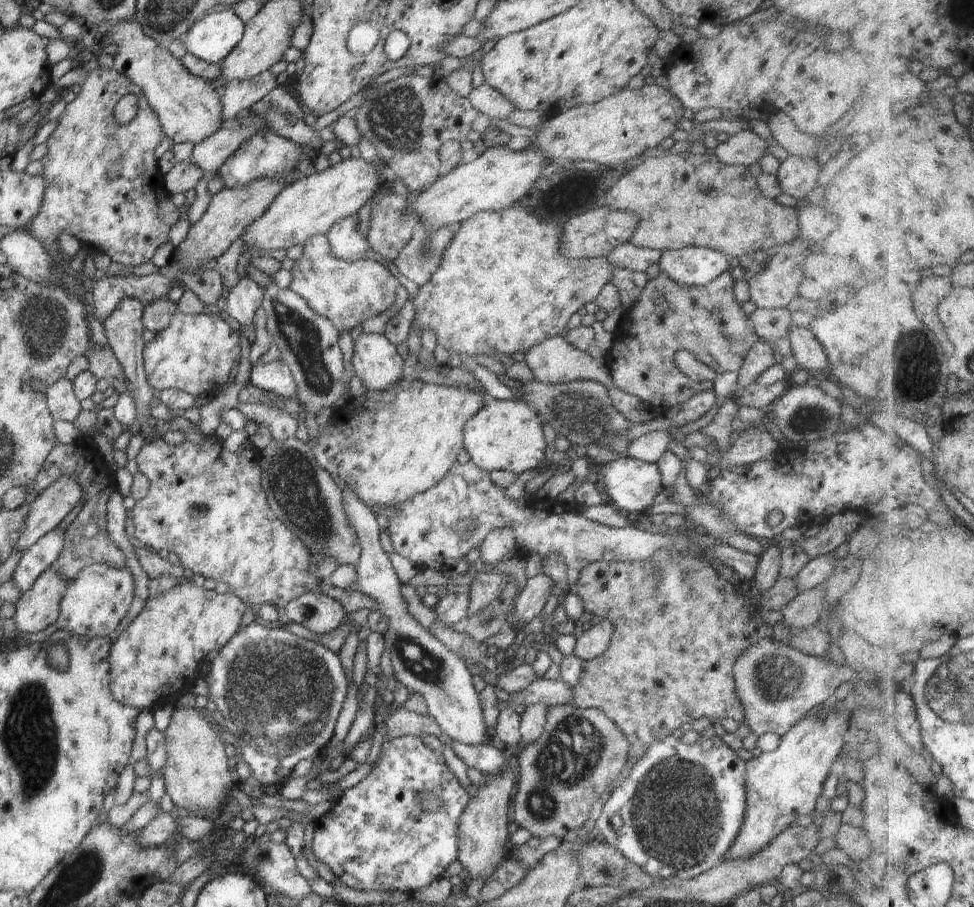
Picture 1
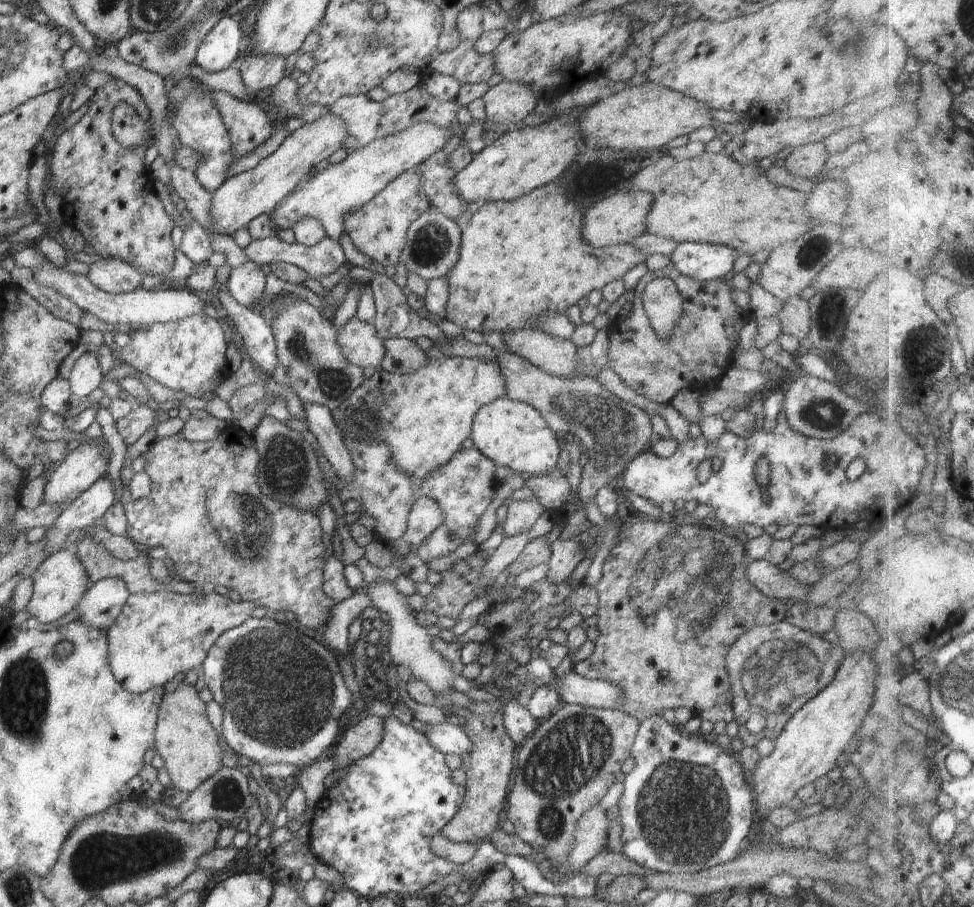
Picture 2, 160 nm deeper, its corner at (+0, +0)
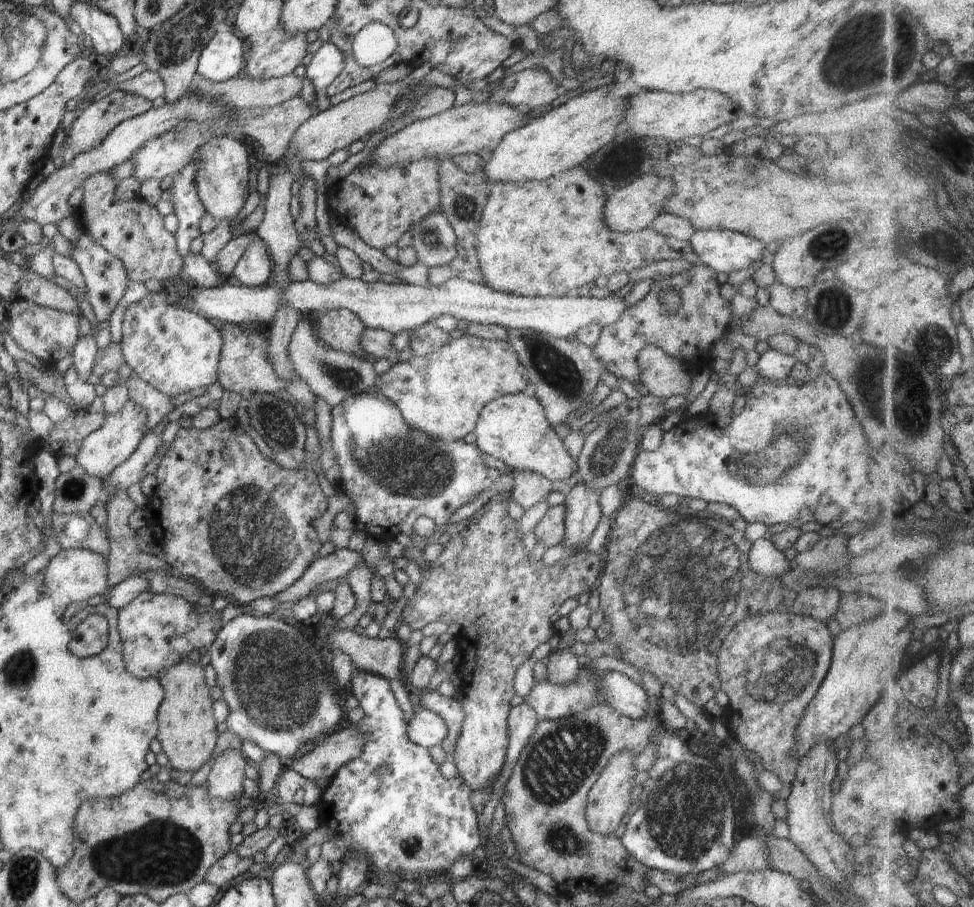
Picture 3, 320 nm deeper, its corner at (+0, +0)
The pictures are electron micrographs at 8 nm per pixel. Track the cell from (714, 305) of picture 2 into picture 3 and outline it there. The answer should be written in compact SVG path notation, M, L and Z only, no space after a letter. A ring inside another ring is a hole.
M701 263L692 266L686 274L653 278L656 283L644 299L629 306L614 324L601 327L600 338L591 351L600 358L604 369L634 386L641 384L637 356L646 345L661 347L690 370L710 368L712 348L729 330L732 302L722 298L721 292L726 287L717 281L715 270ZM667 288L675 289L681 298L680 306L673 313L665 309L660 298Z

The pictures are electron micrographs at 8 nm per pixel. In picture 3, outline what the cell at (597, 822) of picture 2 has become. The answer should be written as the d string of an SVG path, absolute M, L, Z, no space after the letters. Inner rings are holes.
M620 749L608 759L606 766L599 774L598 780L589 790L585 817L590 830L593 830L595 833L599 835L614 834L614 831L621 823L620 820L627 813L632 788L635 784L635 776L638 774L638 771L634 768L634 761L637 756L630 749Z

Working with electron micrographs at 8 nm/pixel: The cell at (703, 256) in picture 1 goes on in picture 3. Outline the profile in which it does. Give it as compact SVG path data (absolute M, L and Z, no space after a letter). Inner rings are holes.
M728 229L696 231L688 240L701 264L717 273L753 270L761 265L767 247L757 238Z

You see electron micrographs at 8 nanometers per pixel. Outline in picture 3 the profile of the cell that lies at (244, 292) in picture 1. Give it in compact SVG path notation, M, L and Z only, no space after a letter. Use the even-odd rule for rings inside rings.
M256 237L242 253L232 272L244 286L261 287L271 282L272 261L264 241Z

